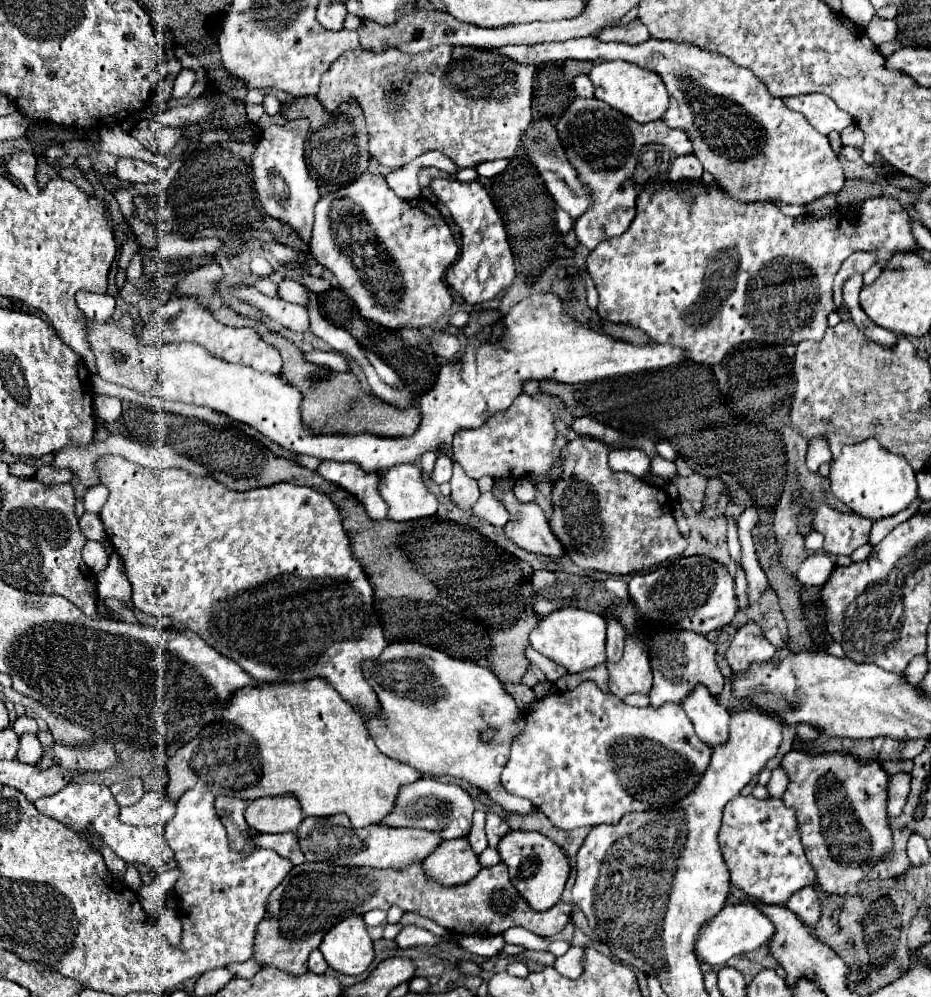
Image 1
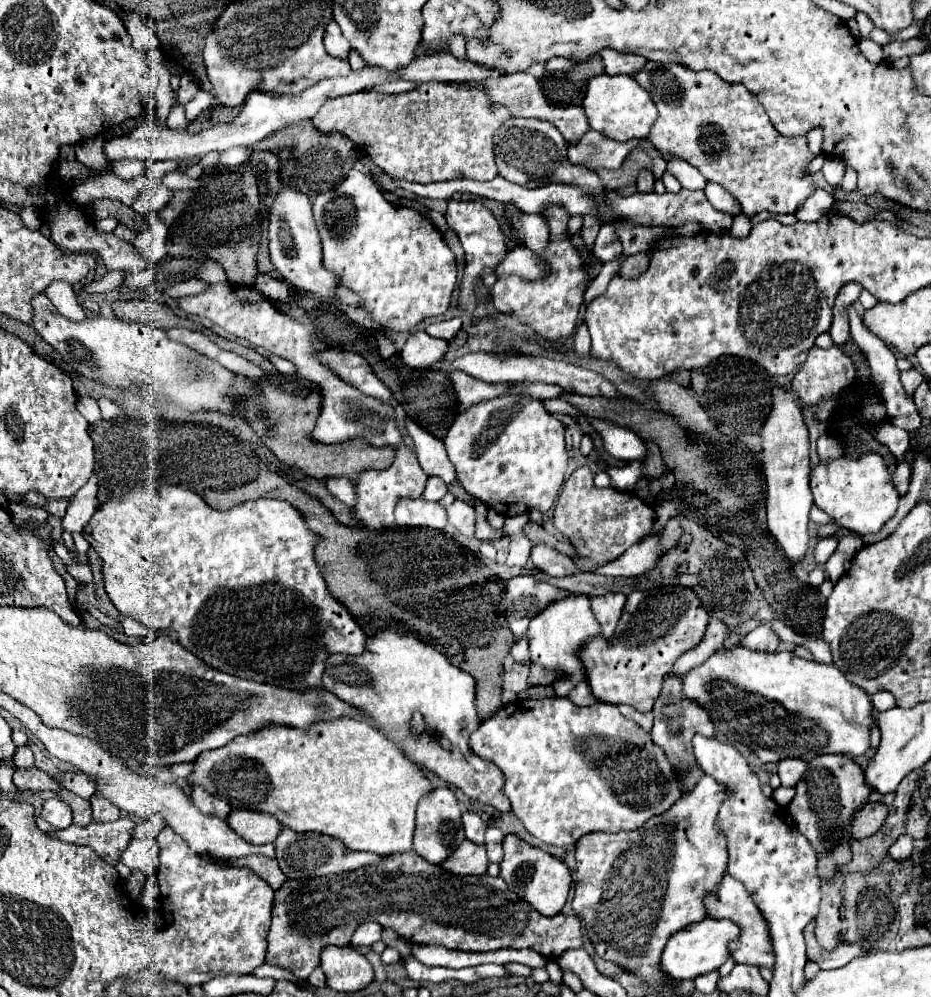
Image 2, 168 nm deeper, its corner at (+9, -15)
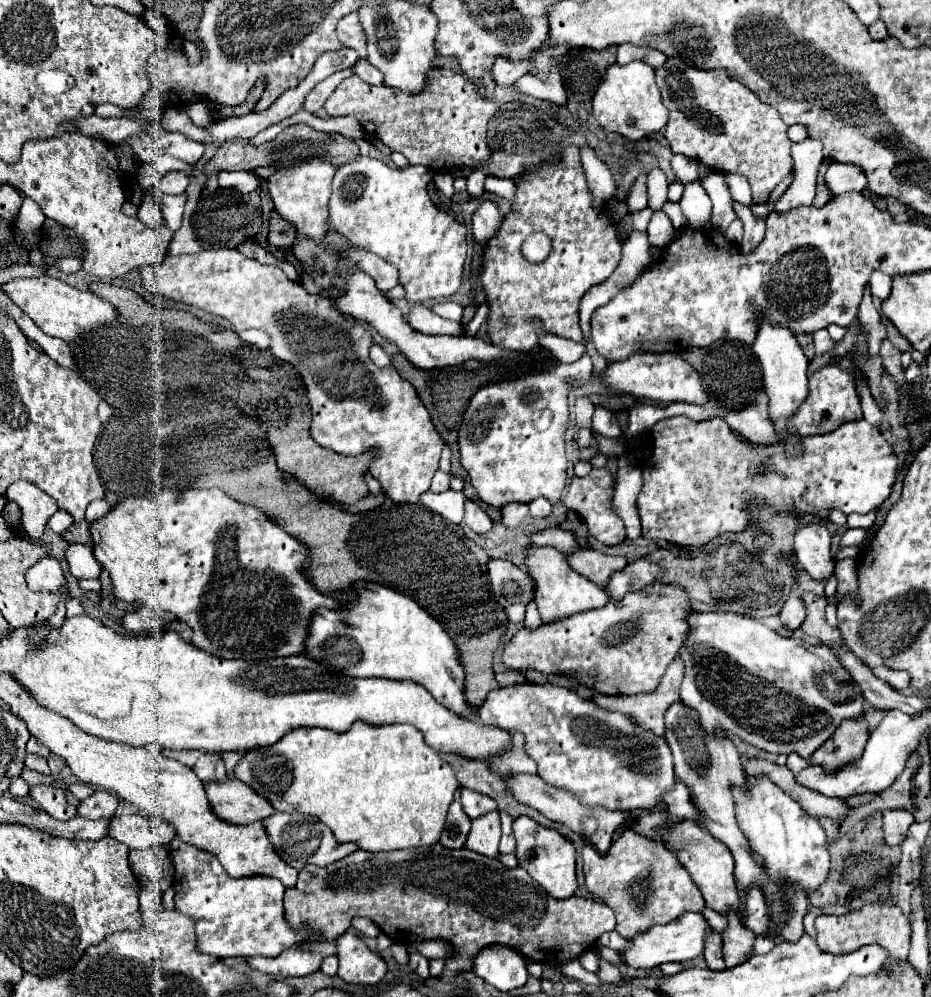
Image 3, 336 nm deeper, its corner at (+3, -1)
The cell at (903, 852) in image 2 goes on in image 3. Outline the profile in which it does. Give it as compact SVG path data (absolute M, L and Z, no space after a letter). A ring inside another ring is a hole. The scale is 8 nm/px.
M885 811L883 813L883 833L889 845L901 845L909 833L913 815L909 811Z

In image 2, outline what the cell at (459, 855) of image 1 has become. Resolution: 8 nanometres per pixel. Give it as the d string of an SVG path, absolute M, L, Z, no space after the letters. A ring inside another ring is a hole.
M465 839L457 851L447 857L441 867L455 873L455 875L483 875L487 871L487 847L481 843L471 843L469 839Z

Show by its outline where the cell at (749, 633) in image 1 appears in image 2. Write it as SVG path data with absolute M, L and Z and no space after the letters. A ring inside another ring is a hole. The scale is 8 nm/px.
M759 625L757 629L753 629L751 633L747 633L741 639L741 645L749 647L749 649L761 649L761 651L777 651L779 645L779 635L769 627L769 625Z

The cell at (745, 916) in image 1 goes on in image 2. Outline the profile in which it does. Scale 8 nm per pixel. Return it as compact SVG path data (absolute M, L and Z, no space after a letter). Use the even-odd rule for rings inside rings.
M703 919L699 923L691 923L667 941L667 945L661 953L661 959L659 959L659 963L661 963L659 967L667 977L677 979L677 981L695 979L699 975L711 973L711 971L719 969L727 957L731 957L729 943L733 939L737 939L737 935L739 935L739 927L735 927L735 923L731 923L727 919L719 919L719 921Z

